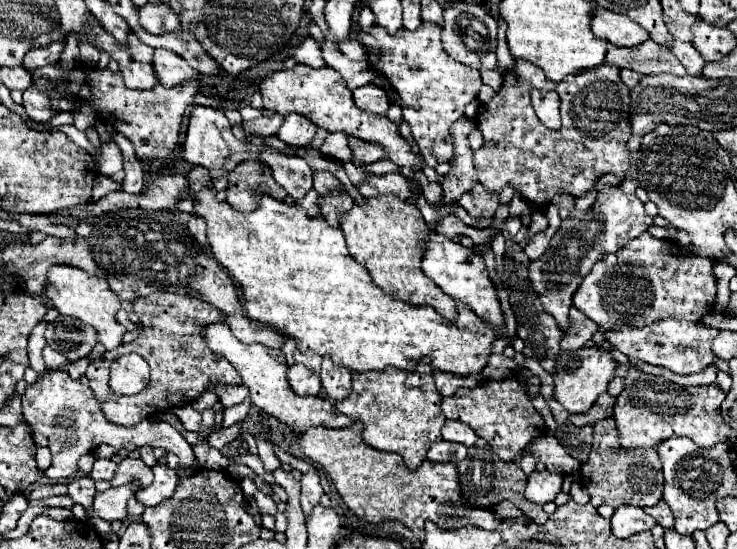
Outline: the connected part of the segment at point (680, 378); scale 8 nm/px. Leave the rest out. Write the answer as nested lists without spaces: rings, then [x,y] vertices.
[[[710,365],[704,373],[694,373],[694,375],[670,375],[670,381],[682,385],[682,387],[688,387],[688,385],[712,385],[716,381],[716,373],[718,373],[718,367],[716,365]]]

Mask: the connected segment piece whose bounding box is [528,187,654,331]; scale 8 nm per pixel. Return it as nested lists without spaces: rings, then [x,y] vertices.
[[[604,187],[596,197],[596,207],[588,211],[582,221],[576,221],[568,229],[560,229],[552,237],[548,251],[538,261],[530,263],[528,279],[546,313],[556,319],[556,325],[562,331],[570,327],[568,311],[572,307],[572,295],[580,287],[580,281],[590,273],[592,265],[604,255],[622,249],[630,239],[636,239],[652,225],[654,219],[646,215],[644,205],[636,195],[624,193],[620,187]]]

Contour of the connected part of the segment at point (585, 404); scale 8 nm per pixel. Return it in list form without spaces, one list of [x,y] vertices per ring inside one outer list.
[[[602,347],[578,349],[578,351],[562,351],[560,359],[556,361],[554,373],[554,399],[566,407],[568,413],[586,413],[590,405],[598,399],[600,393],[608,389],[608,383],[614,379],[618,363],[612,359],[610,351]]]

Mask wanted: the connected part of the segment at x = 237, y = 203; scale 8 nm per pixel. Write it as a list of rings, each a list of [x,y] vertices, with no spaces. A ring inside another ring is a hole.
[[[248,159],[240,163],[228,177],[230,177],[230,183],[226,191],[226,201],[236,211],[250,211],[252,205],[256,207],[262,193],[274,195],[280,201],[286,199],[284,187],[280,187],[274,181],[272,171],[262,161]]]

